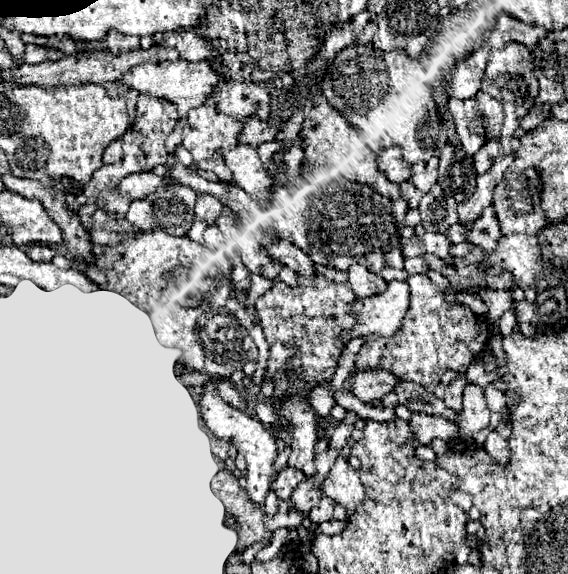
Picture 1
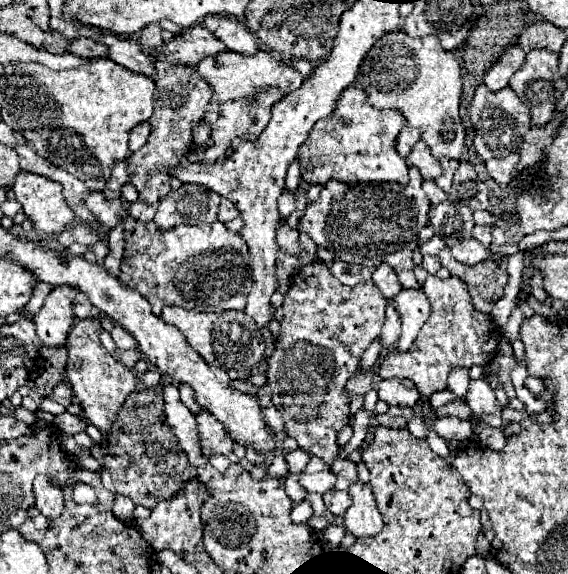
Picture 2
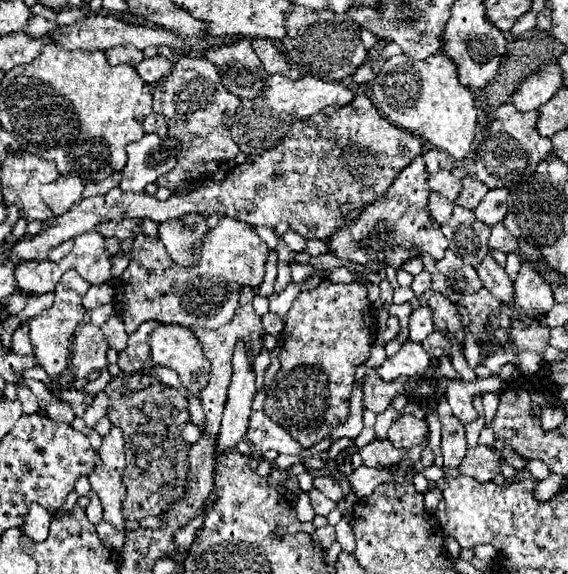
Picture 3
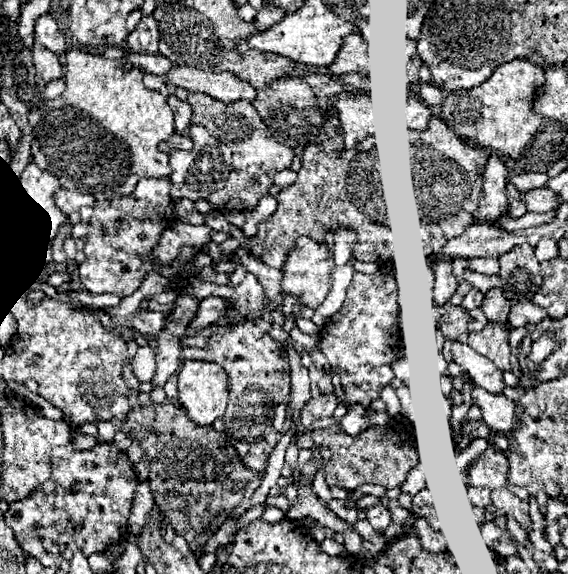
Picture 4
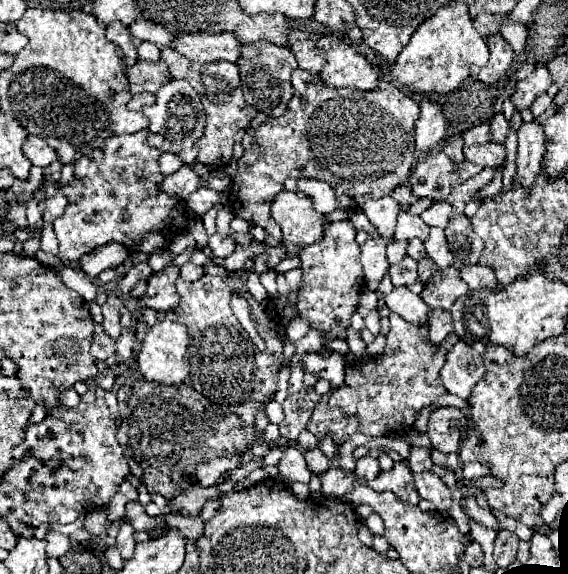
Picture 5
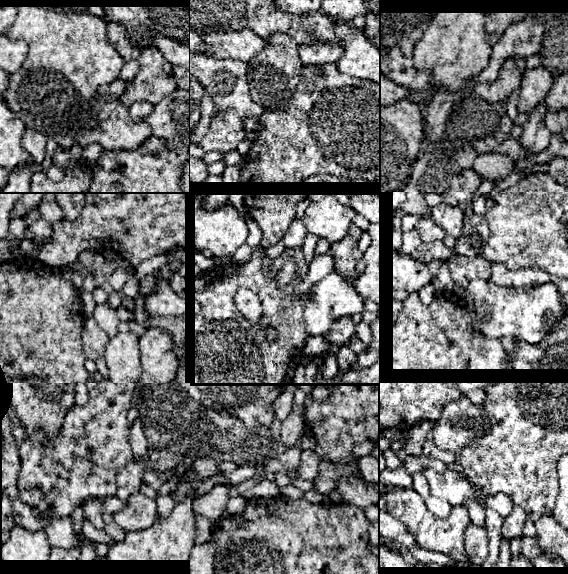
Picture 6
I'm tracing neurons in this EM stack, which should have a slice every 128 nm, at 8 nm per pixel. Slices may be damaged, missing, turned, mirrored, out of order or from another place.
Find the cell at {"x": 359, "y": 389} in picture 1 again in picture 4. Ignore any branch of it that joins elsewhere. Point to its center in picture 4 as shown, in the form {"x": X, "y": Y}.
{"x": 492, "y": 470}

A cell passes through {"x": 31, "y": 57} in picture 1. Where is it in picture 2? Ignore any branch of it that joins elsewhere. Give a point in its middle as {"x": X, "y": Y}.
{"x": 87, "y": 48}

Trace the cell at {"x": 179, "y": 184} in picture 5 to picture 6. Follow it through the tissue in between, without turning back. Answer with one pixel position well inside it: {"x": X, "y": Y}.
{"x": 197, "y": 171}

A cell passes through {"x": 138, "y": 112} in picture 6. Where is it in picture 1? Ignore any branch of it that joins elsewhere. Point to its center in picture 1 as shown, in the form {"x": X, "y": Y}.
{"x": 113, "y": 155}

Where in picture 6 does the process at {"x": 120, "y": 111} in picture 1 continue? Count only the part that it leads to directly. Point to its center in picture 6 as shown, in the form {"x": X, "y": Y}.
{"x": 68, "y": 58}

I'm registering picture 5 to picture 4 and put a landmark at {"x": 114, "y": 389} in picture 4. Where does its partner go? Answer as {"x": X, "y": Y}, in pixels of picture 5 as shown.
{"x": 84, "y": 349}

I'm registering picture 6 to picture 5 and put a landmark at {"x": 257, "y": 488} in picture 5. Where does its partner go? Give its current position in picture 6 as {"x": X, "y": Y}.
{"x": 256, "y": 491}

